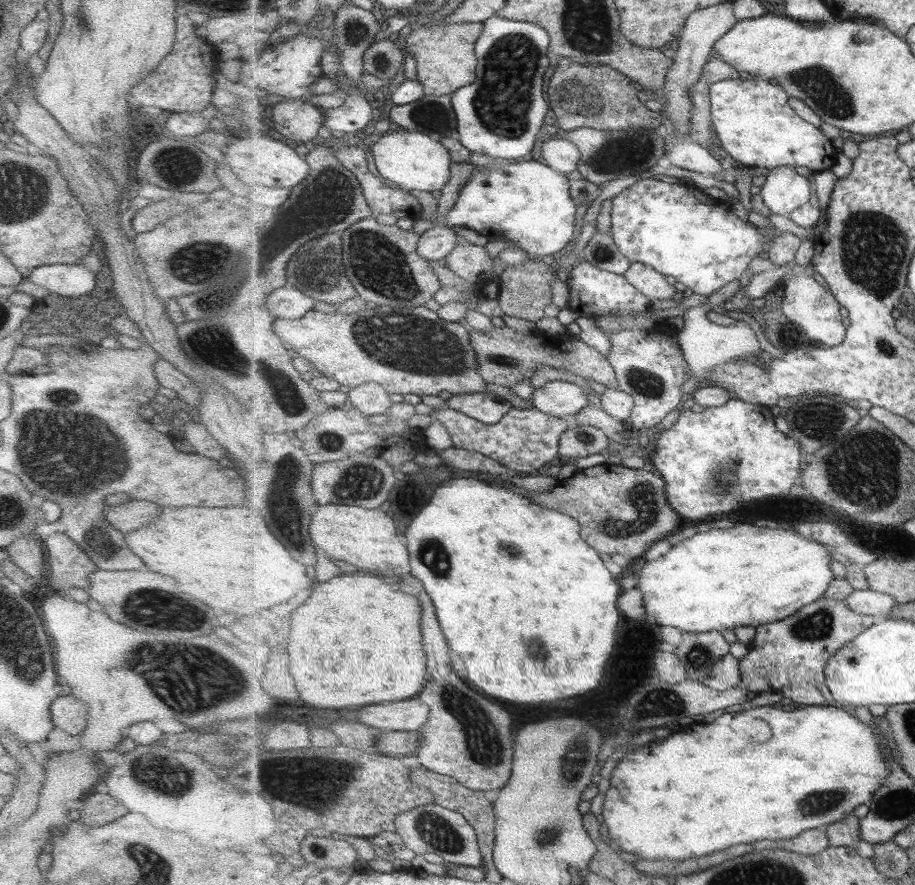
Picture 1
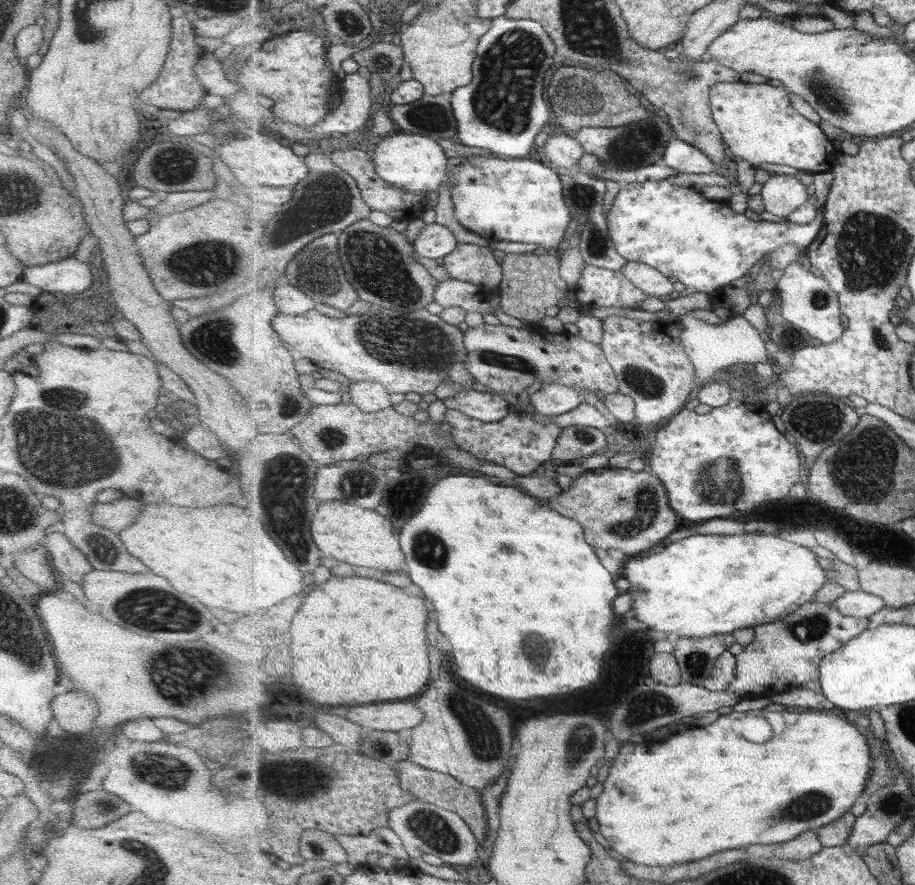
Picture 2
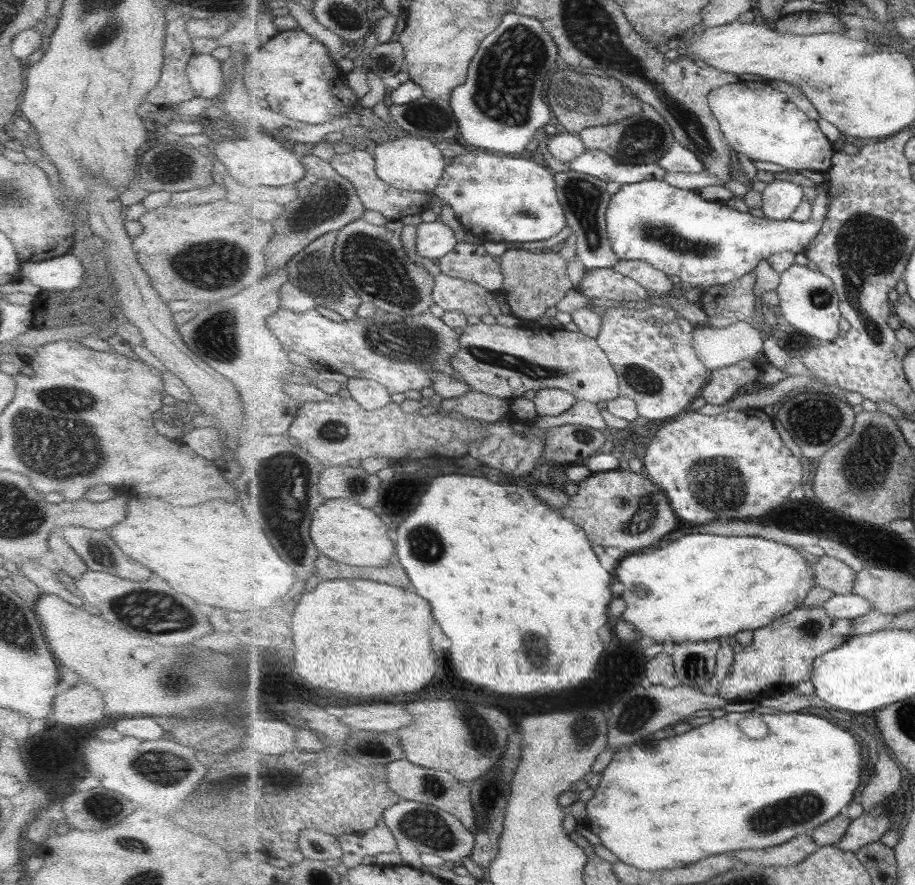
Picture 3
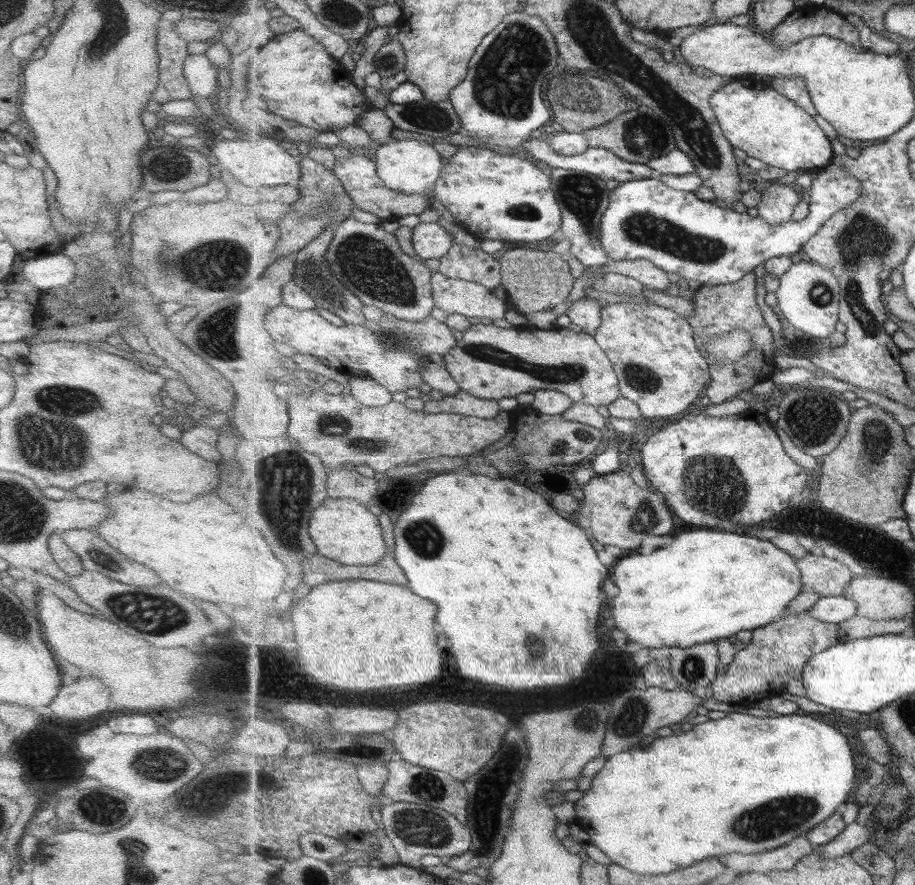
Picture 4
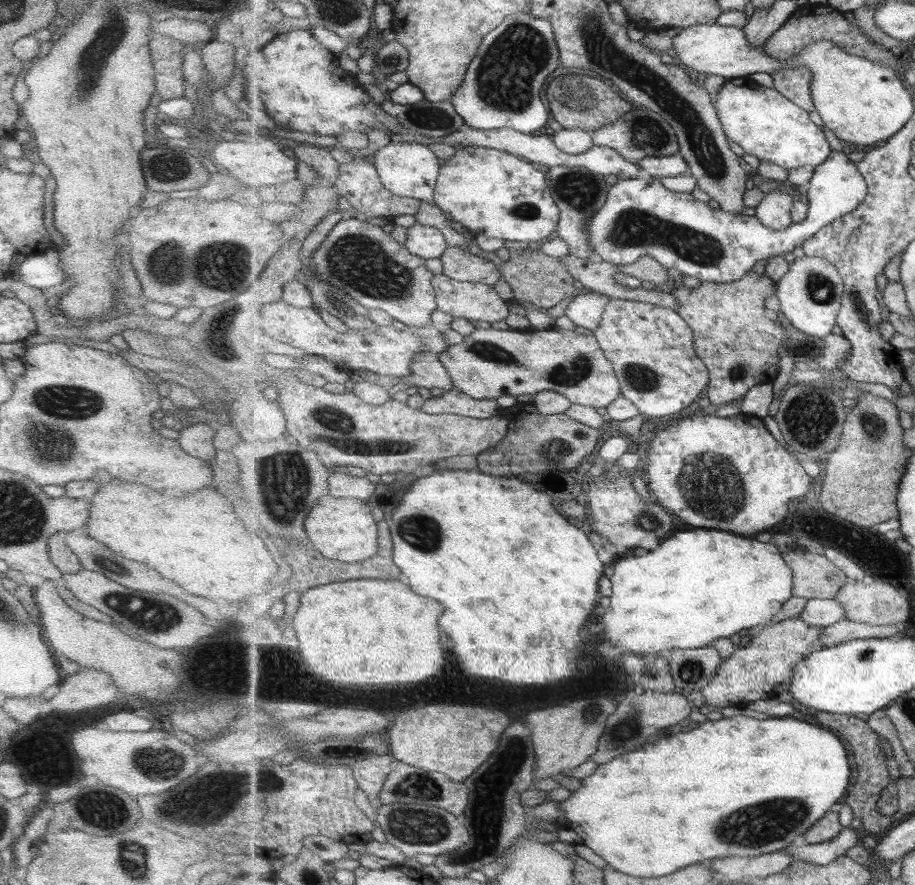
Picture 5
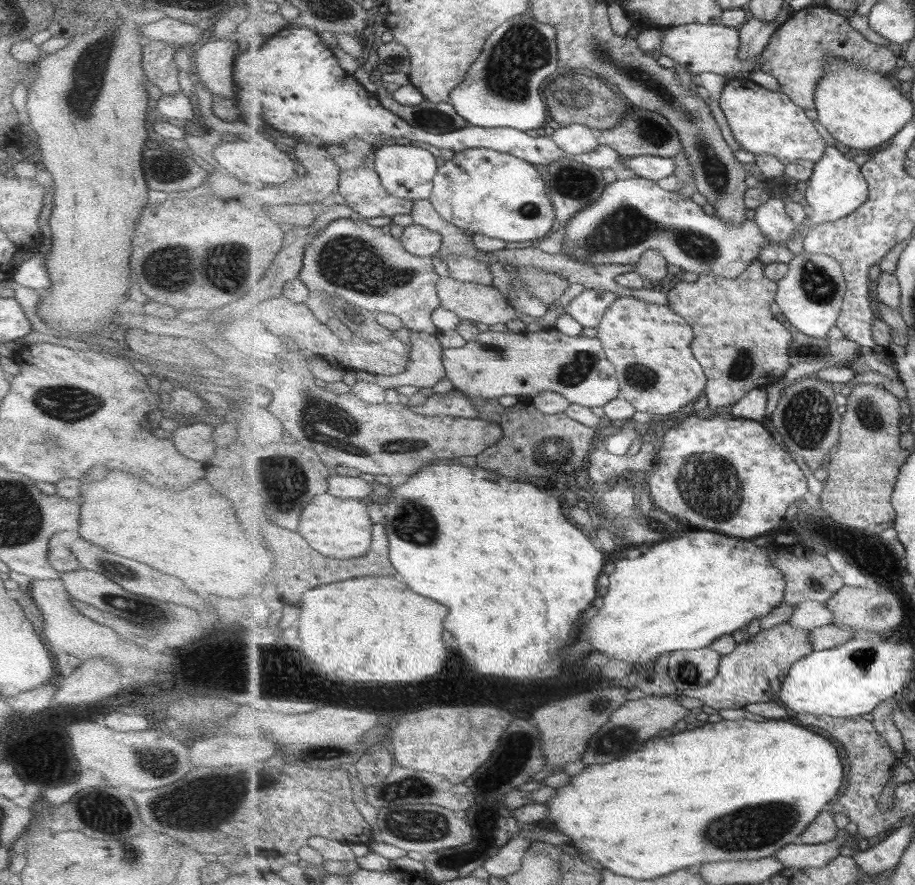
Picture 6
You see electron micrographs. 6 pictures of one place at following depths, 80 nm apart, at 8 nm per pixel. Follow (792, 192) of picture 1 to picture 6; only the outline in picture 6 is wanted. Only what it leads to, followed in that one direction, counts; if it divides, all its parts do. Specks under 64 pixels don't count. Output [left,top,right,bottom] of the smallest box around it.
[754,198,798,244]

